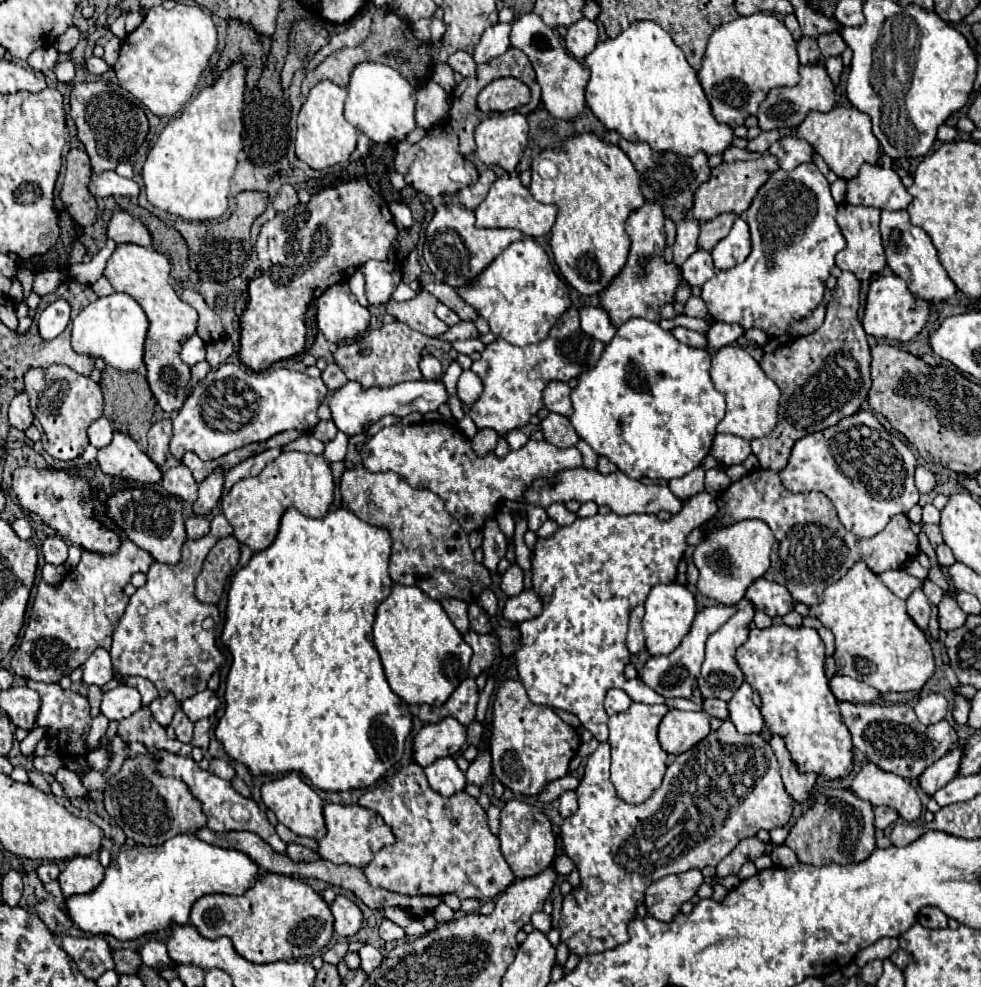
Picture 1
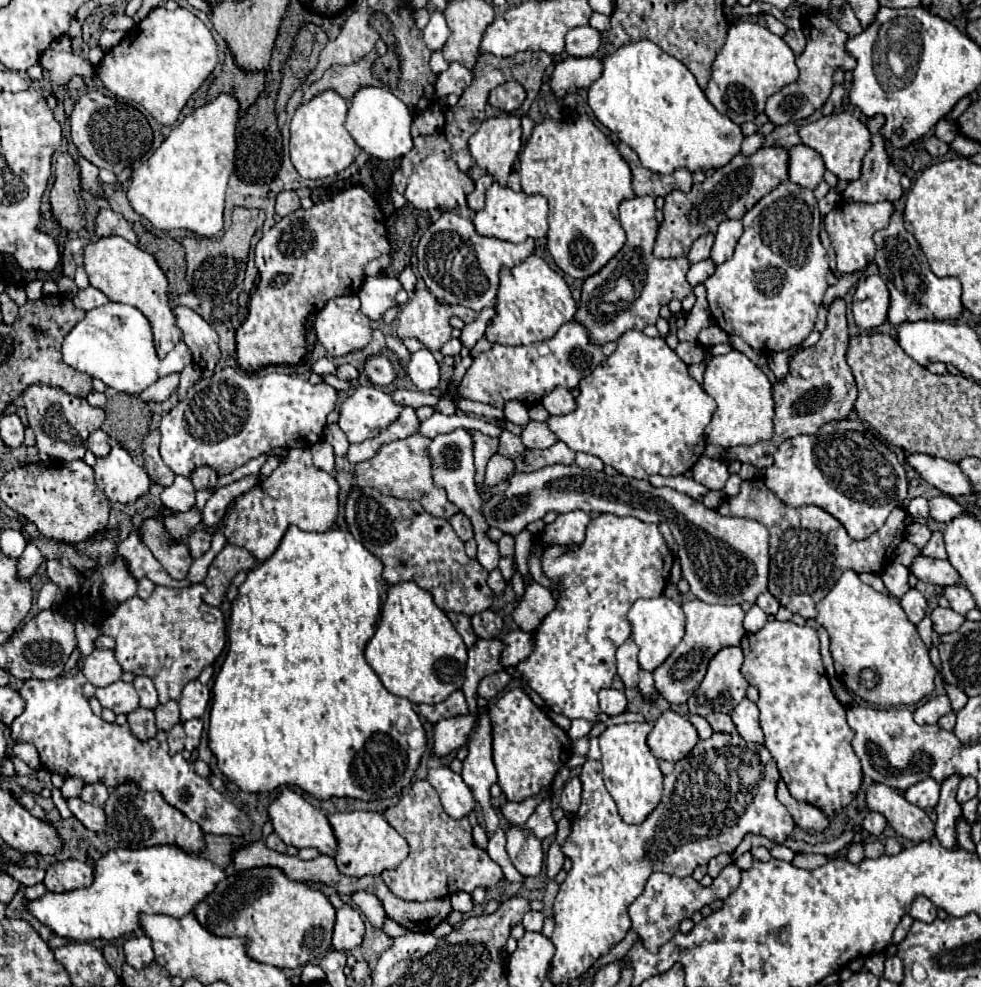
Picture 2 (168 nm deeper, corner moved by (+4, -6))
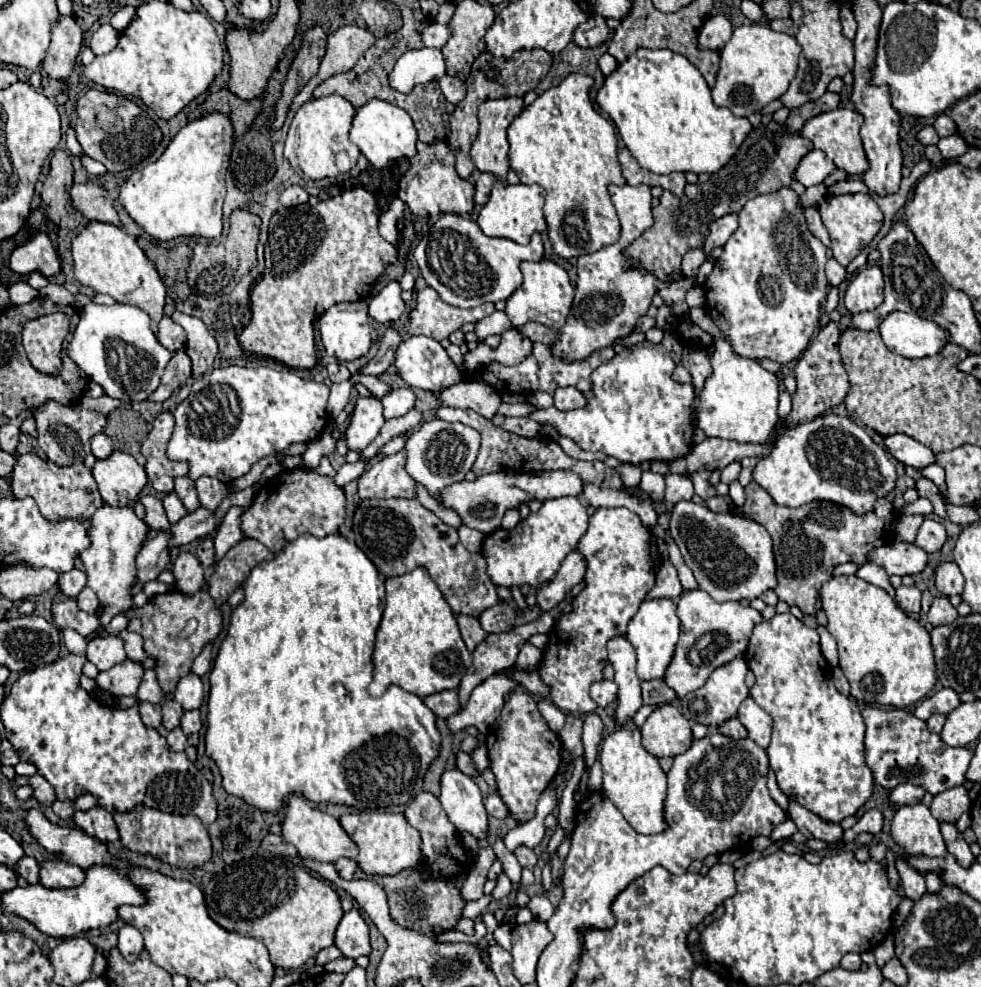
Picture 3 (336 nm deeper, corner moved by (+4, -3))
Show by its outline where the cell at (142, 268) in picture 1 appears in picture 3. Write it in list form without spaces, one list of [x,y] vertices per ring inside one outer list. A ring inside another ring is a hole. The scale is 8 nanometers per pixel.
[[[93,221],[85,227],[83,233],[79,233],[73,239],[71,251],[73,251],[75,277],[81,285],[87,285],[97,293],[111,295],[119,303],[129,303],[143,309],[151,317],[151,331],[159,335],[157,325],[163,317],[167,287],[161,281],[155,265],[137,245],[137,239],[133,235],[127,235],[123,229],[115,225]]]

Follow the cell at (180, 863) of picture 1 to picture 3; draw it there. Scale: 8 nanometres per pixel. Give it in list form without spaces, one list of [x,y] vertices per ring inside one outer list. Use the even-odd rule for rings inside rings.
[[[93,865],[87,869],[87,877],[79,887],[47,889],[37,883],[25,889],[15,887],[1,895],[1,903],[9,913],[31,921],[41,933],[51,937],[75,937],[81,931],[105,929],[119,919],[117,909],[121,905],[145,905],[147,901],[147,895],[131,881],[131,877],[111,865]]]

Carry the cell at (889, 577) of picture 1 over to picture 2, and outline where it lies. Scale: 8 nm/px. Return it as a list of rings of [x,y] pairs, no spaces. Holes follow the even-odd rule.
[[[859,574],[859,578],[861,578],[865,584],[873,586],[875,590],[879,590],[879,592],[883,592],[883,594],[889,594],[889,590],[883,586],[883,580],[881,580],[877,574]]]

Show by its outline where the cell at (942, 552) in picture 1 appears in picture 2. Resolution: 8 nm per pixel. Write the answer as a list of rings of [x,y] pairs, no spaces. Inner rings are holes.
[[[933,532],[931,540],[927,542],[927,546],[921,550],[925,556],[929,558],[947,558],[945,552],[945,544],[943,544],[943,534],[941,532]]]

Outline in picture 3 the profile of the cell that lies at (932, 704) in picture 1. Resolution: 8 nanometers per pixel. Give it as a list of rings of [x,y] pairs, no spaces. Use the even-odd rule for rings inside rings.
[[[941,689],[941,691],[937,691],[935,695],[927,697],[923,703],[917,705],[915,717],[927,721],[927,719],[929,719],[931,715],[935,715],[935,713],[947,715],[947,713],[951,713],[959,703],[961,703],[961,701],[959,701],[959,695],[957,695],[953,689]]]

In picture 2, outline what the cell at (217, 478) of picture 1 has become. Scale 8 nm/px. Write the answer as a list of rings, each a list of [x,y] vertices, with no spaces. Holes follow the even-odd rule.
[[[197,508],[189,510],[185,514],[173,514],[173,516],[163,518],[163,524],[165,524],[173,542],[179,542],[179,540],[187,538],[199,522],[201,522],[201,512]]]

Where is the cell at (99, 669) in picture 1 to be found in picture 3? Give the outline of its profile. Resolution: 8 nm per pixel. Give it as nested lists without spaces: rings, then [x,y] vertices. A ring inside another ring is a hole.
[[[105,637],[105,639],[91,639],[87,645],[87,659],[99,669],[107,671],[113,665],[119,665],[127,659],[123,651],[123,641],[119,637]]]

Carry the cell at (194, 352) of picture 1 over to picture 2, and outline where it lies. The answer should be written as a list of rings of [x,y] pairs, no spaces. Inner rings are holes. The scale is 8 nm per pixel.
[[[107,302],[85,314],[85,318],[65,336],[63,360],[71,368],[85,372],[91,378],[99,378],[105,386],[125,394],[141,394],[159,376],[181,372],[193,362],[191,350],[183,342],[179,342],[179,360],[161,360],[153,346],[149,320],[137,308],[117,302]]]

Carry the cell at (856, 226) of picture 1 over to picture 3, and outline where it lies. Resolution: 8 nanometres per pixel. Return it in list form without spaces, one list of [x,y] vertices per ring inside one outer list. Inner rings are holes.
[[[853,193],[853,195],[827,195],[825,201],[819,205],[821,219],[831,235],[833,241],[833,257],[841,265],[849,265],[879,233],[883,227],[883,213],[875,199],[867,193]]]

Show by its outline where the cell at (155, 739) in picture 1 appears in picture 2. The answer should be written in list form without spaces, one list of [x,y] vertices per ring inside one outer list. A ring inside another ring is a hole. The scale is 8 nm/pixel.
[[[135,708],[133,712],[129,712],[127,722],[129,722],[129,726],[131,726],[131,732],[133,732],[137,738],[141,738],[141,740],[155,738],[155,734],[157,734],[153,710],[147,710],[147,708]]]

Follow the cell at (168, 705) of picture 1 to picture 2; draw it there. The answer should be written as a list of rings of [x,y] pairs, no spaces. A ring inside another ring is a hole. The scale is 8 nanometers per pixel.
[[[169,700],[167,704],[159,704],[155,710],[157,716],[157,728],[163,732],[169,732],[179,720],[179,704],[175,700]]]

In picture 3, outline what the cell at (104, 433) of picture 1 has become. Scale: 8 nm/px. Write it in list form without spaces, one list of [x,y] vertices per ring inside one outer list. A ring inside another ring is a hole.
[[[95,433],[91,439],[91,451],[97,459],[107,459],[113,453],[113,441],[105,433]]]

